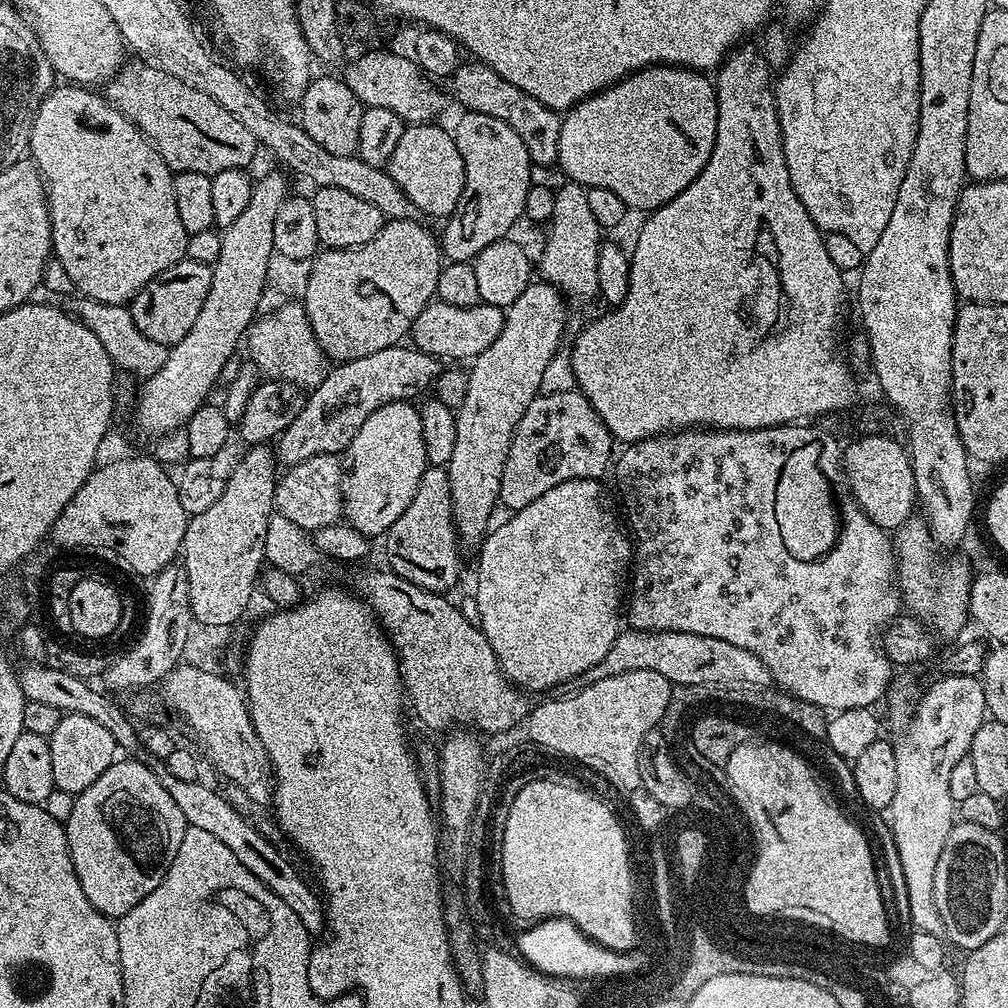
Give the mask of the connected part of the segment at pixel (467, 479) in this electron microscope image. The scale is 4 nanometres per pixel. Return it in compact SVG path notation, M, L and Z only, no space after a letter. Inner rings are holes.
M547 282L529 283L518 298L504 312L504 325L494 342L487 345L471 361L472 369L467 369L467 384L459 408L455 409L456 433L454 434L454 452L446 465L448 474L448 493L452 499L452 522L461 545L479 545L489 531L488 515L492 507L497 507L500 498L500 479L504 463L508 457L508 444L512 440L512 431L522 418L526 406L536 399L541 391L540 383L546 364L557 353L556 348L564 328L564 304L559 289Z

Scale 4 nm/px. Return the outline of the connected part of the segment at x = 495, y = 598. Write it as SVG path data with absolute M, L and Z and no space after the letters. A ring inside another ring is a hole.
M571 480L554 486L554 490L546 490L542 498L530 502L530 506L513 511L512 516L501 528L493 527L487 533L486 539L479 545L480 565L476 568L476 612L480 615L478 627L484 637L490 642L496 659L499 660L504 675L511 683L521 690L532 692L544 692L571 676L581 676L589 672L602 658L606 658L606 650L615 642L622 625L622 596L620 600L620 575L625 575L630 561L634 556L634 544L629 533L616 525L616 520L604 509L600 501L600 483L595 480Z

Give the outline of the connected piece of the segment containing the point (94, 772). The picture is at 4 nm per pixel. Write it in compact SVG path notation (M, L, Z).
M80 713L61 715L58 730L49 739L50 762L54 766L54 782L62 792L78 794L86 790L117 759L118 749L114 738L104 725L94 718L83 716Z

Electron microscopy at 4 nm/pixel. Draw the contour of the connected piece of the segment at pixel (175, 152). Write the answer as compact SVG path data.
M125 63L107 81L106 99L139 128L173 173L197 172L212 177L215 172L247 165L254 139L229 111L224 110L214 98L186 86L156 65L137 63Z

